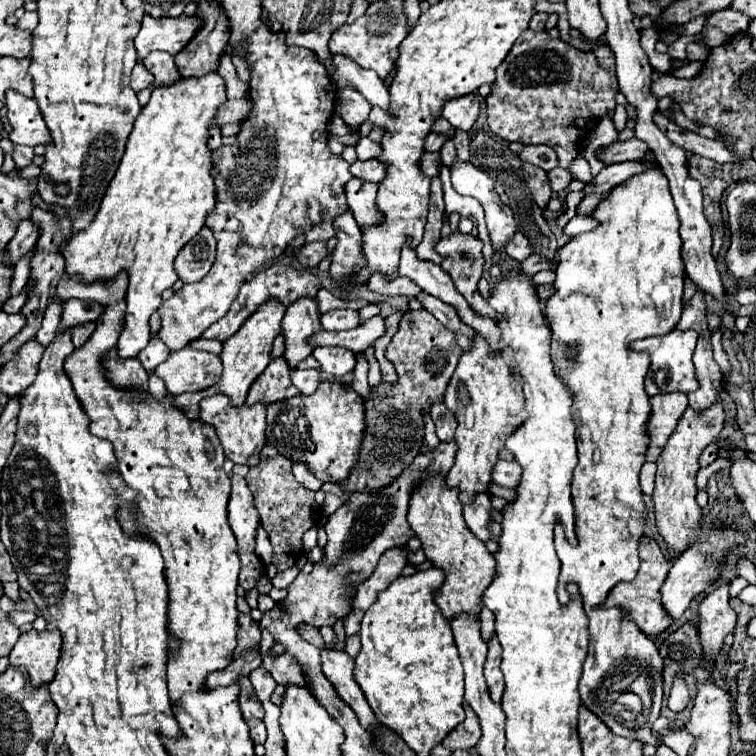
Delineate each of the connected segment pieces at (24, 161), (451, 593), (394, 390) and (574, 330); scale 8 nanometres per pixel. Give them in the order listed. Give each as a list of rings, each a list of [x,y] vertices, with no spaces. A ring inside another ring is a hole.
[[[15,145],[15,147],[13,147],[13,159],[15,159],[15,165],[17,165],[19,169],[31,165],[31,163],[33,163],[33,157],[35,157],[33,147],[27,147],[27,145]]]
[[[429,477],[415,489],[407,519],[415,535],[421,539],[427,559],[447,575],[445,585],[435,597],[443,615],[451,619],[461,611],[479,613],[479,599],[493,579],[495,559],[485,549],[483,541],[475,539],[475,535],[467,531],[467,525],[463,523],[459,493],[455,489],[447,489],[445,477]]]
[[[407,309],[403,313],[399,331],[397,335],[393,335],[385,351],[385,357],[393,363],[397,371],[397,381],[387,383],[381,377],[379,385],[373,389],[373,393],[379,395],[379,401],[365,399],[365,433],[359,451],[359,461],[351,467],[349,477],[337,483],[347,495],[385,489],[423,451],[423,413],[429,405],[443,401],[445,387],[457,367],[461,351],[463,349],[457,345],[453,331],[441,325],[425,309]]]
[[[659,165],[629,177],[625,183],[613,187],[607,197],[597,203],[591,213],[599,225],[583,235],[573,237],[563,247],[557,249],[557,269],[555,269],[555,293],[547,299],[545,311],[551,325],[553,341],[551,341],[551,361],[555,365],[557,377],[565,383],[567,391],[573,395],[571,415],[577,427],[577,449],[579,463],[573,471],[573,503],[575,503],[575,531],[577,531],[577,547],[569,545],[561,527],[555,531],[555,547],[561,561],[561,583],[557,589],[557,597],[561,603],[569,601],[565,583],[575,581],[583,595],[585,613],[589,619],[589,655],[583,663],[583,677],[579,681],[579,693],[583,705],[587,705],[599,719],[615,733],[627,739],[637,739],[643,743],[655,745],[653,737],[653,721],[659,717],[661,709],[661,669],[663,659],[655,647],[655,643],[635,627],[635,623],[627,623],[621,619],[619,609],[599,609],[609,591],[619,581],[633,581],[639,569],[639,551],[637,541],[645,533],[645,503],[639,487],[639,469],[645,463],[647,435],[645,423],[651,411],[649,397],[645,395],[645,375],[649,371],[649,359],[645,353],[635,353],[629,349],[631,341],[665,335],[675,329],[683,311],[683,261],[679,259],[679,217],[673,205],[673,197],[669,191],[669,183]],[[629,665],[631,671],[643,673],[647,671],[653,681],[653,705],[651,709],[633,711],[627,705],[621,705],[615,697],[613,681],[615,675]]]

